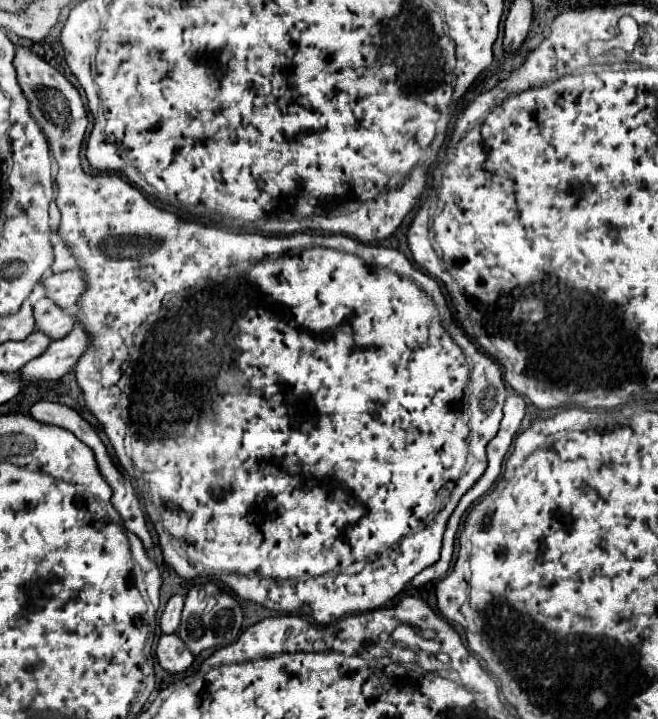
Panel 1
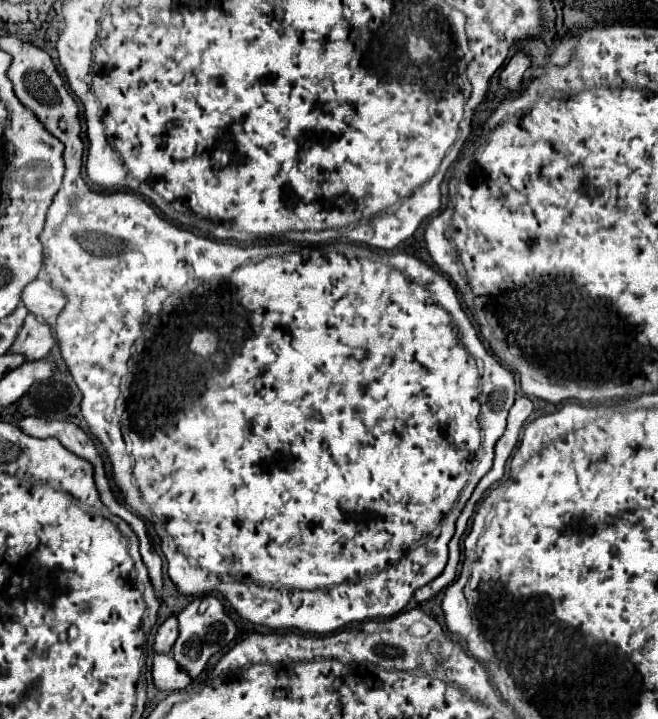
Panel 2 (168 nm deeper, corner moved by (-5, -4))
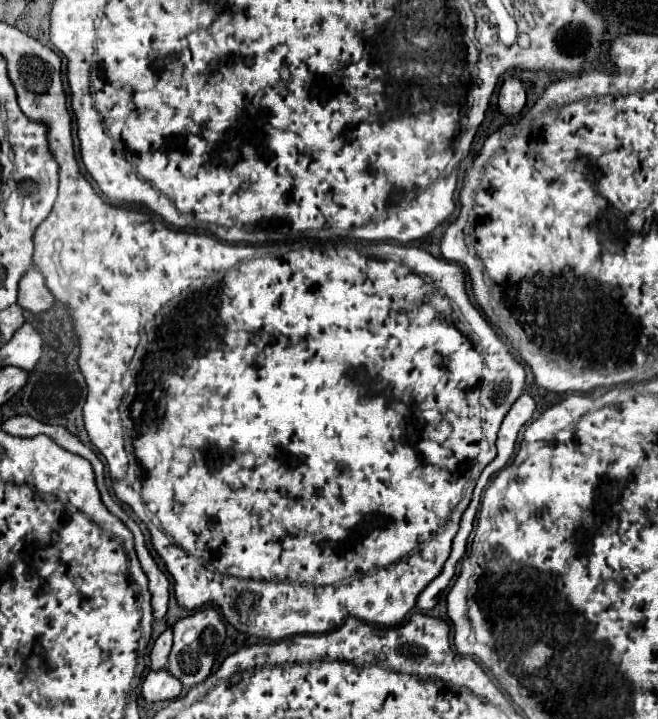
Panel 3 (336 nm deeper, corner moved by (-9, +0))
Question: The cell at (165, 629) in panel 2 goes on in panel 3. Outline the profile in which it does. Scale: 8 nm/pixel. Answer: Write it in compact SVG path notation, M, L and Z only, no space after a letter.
M166 628L158 640L154 642L152 646L152 652L150 652L150 668L152 670L158 670L158 668L166 668L168 664L168 656L170 656L170 650L172 650L172 628Z

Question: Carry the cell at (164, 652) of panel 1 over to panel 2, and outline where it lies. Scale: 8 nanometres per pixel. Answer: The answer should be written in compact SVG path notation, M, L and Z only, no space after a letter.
M156 654L154 666L152 666L152 678L154 686L158 690L184 690L192 680L190 676L174 662L170 654Z

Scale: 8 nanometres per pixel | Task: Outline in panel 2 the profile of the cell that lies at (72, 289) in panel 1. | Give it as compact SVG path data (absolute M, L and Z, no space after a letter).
M36 278L22 290L22 304L28 308L30 314L48 320L60 314L66 300L64 294L54 290L48 280Z

